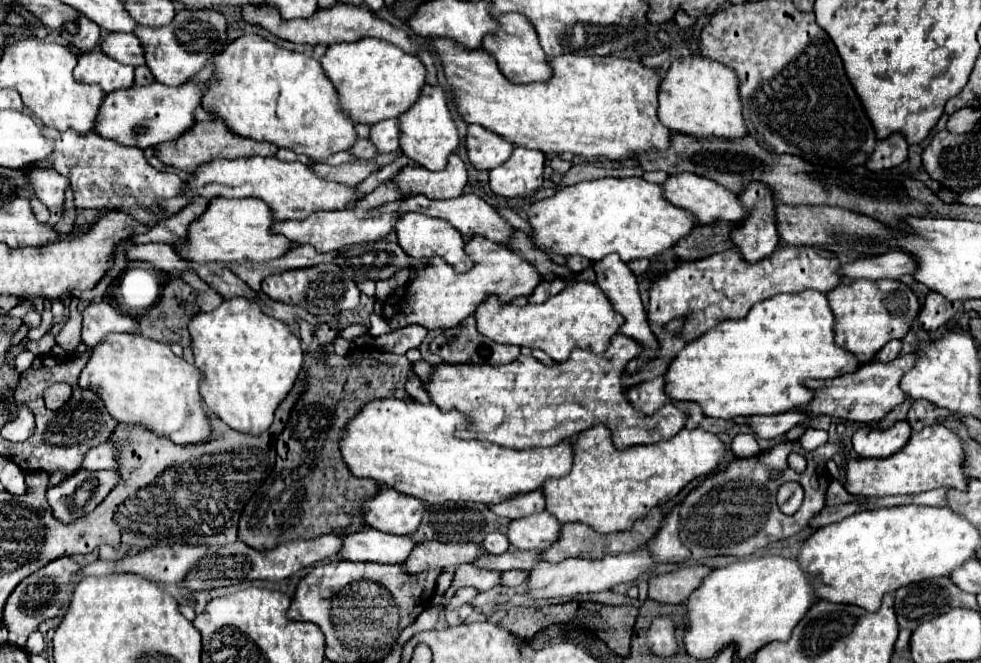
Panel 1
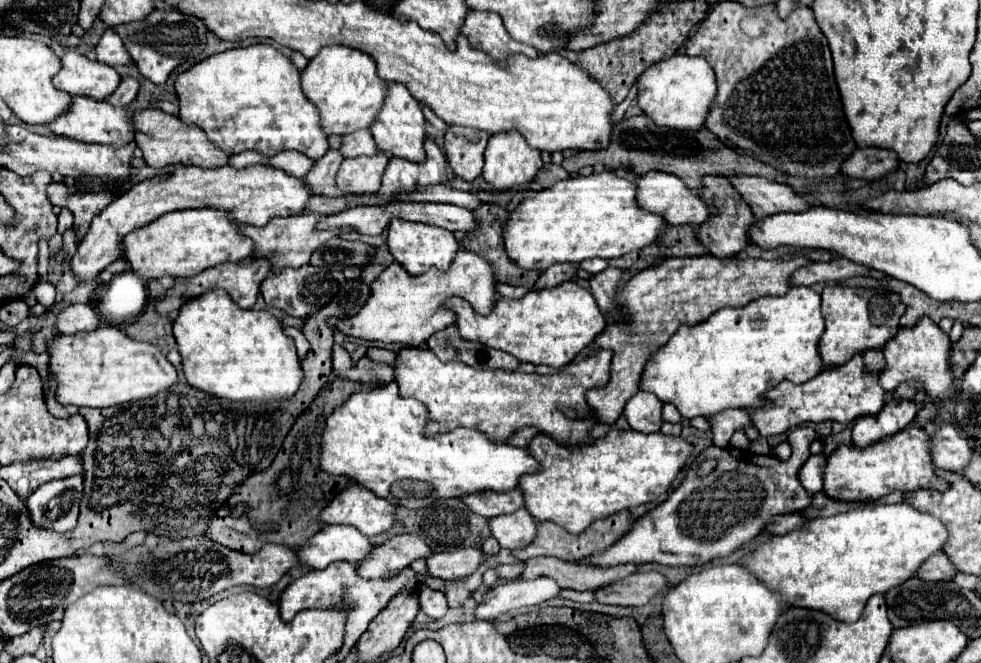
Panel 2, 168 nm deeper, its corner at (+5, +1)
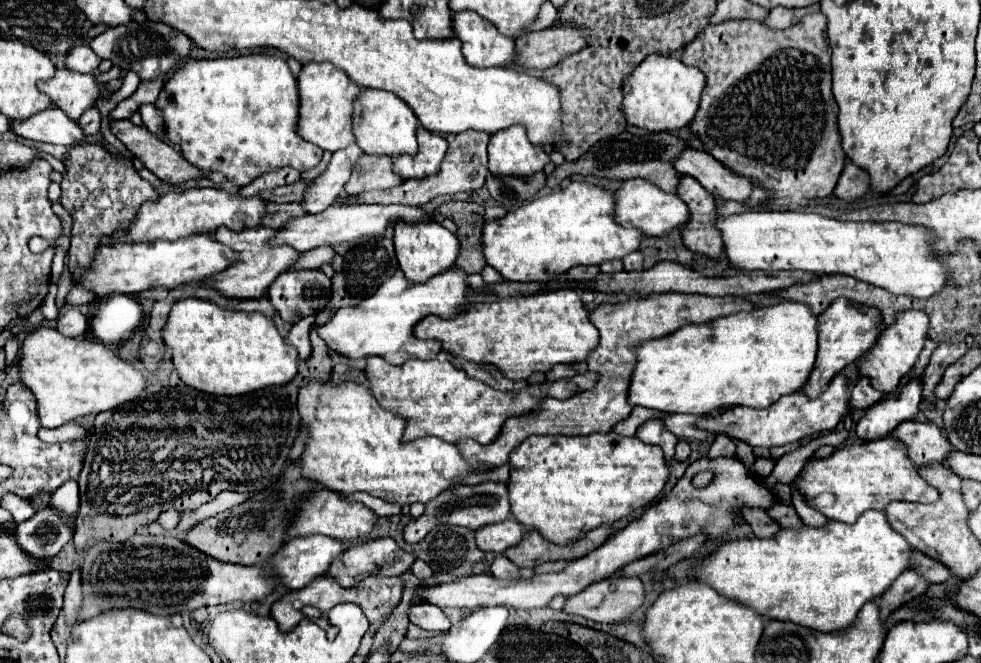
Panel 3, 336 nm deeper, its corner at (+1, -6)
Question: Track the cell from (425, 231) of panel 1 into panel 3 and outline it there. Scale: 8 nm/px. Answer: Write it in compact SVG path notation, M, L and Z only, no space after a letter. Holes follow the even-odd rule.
M439 222L435 224L395 224L395 254L399 260L399 268L403 270L405 278L409 282L425 282L429 276L435 276L437 272L445 272L455 266L455 260L459 256L459 244L455 234L451 234L445 226Z

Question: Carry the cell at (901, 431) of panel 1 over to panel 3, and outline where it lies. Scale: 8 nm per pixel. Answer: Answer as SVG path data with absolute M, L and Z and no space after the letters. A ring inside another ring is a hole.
M911 380L903 390L885 394L885 398L875 404L857 422L857 436L861 440L877 440L889 436L901 422L915 420L921 402L921 384Z

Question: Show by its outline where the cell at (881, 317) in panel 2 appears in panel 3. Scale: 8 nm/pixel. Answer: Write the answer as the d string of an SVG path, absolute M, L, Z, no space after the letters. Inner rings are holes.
M837 298L821 316L817 322L819 330L819 352L817 352L817 362L815 368L807 380L807 386L803 388L807 396L817 398L821 392L825 392L825 386L837 376L843 368L847 368L851 362L859 360L871 346L877 344L877 336L883 334L885 324L881 318L881 312L871 306L857 306L851 304L845 298Z

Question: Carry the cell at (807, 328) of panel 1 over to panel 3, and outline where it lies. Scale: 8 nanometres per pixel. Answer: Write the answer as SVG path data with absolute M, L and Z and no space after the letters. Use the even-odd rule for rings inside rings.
M781 302L751 312L721 316L705 324L689 324L661 340L647 340L637 348L637 366L629 386L629 404L675 414L715 414L733 406L767 408L781 396L797 392L809 380L817 356L817 316L807 304Z

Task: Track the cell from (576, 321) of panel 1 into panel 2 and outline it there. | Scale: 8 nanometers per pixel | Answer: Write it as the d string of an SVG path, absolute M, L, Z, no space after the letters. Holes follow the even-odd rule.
M573 281L549 289L531 289L521 299L501 297L489 315L475 313L473 307L459 297L447 299L445 309L455 313L455 325L465 341L479 341L493 349L501 349L517 357L521 363L549 365L555 369L569 365L577 353L591 345L607 323L593 295Z

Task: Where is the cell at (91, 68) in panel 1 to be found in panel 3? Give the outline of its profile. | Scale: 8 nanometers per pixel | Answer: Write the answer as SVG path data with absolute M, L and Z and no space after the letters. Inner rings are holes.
M59 68L55 76L41 82L39 88L55 102L57 108L69 112L75 120L79 120L81 114L95 106L95 102L103 96L103 86L93 74L81 74L69 68Z

